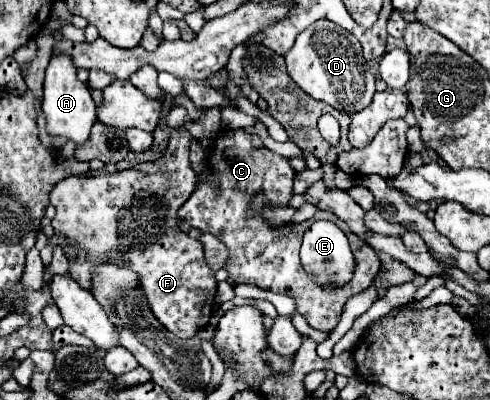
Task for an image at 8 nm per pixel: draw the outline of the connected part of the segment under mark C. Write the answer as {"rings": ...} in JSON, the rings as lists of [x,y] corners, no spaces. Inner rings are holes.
{"rings":[[[239,128],[239,130],[227,130],[223,136],[217,138],[215,156],[209,162],[211,162],[211,182],[199,180],[197,190],[177,210],[179,230],[197,228],[201,232],[219,238],[229,248],[229,262],[225,270],[229,272],[229,278],[235,284],[257,284],[263,290],[291,296],[295,300],[297,310],[305,316],[309,326],[329,334],[337,326],[345,302],[373,284],[381,266],[377,260],[377,252],[371,246],[367,246],[361,238],[355,238],[355,234],[351,234],[349,226],[343,220],[337,220],[335,224],[349,238],[351,250],[357,260],[357,268],[353,280],[345,288],[319,288],[311,280],[311,276],[305,274],[299,262],[303,232],[311,226],[309,220],[303,224],[289,222],[285,226],[273,228],[265,222],[263,210],[253,218],[245,216],[251,198],[255,194],[267,196],[267,206],[283,206],[283,208],[287,206],[287,202],[291,200],[291,188],[295,178],[295,170],[291,168],[289,160],[267,148],[263,150],[253,148],[251,136],[243,128]],[[215,184],[219,184],[219,188],[215,188]]]}

